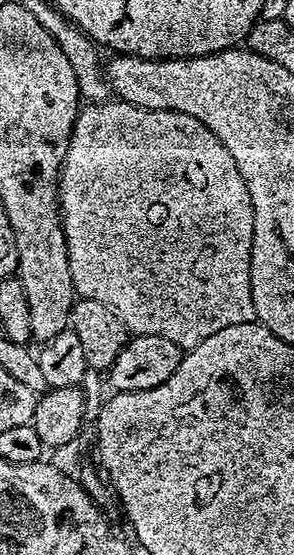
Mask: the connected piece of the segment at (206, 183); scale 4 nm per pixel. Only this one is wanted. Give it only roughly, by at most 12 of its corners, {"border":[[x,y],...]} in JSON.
{"border":[[86,103],[74,292],[182,350],[256,318],[254,208],[192,115]]}

